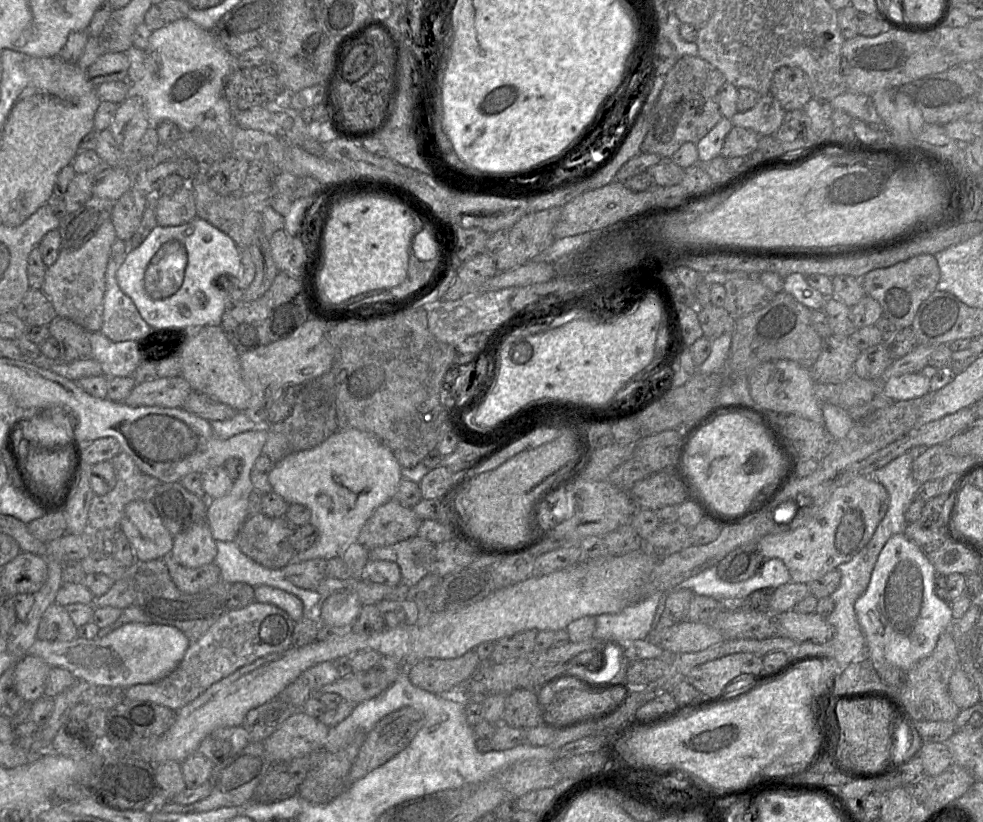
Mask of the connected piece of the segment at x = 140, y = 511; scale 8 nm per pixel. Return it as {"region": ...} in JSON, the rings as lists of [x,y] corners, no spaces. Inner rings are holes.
{"region":[[[132,501],[124,509],[119,529],[129,540],[136,561],[162,559],[171,553],[173,536],[151,501]]]}

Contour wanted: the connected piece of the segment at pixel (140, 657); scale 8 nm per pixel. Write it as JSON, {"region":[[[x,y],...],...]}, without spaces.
{"region":[[[128,623],[105,637],[75,638],[66,642],[36,639],[28,655],[42,658],[50,667],[72,672],[77,681],[98,686],[127,688],[161,680],[177,668],[190,641],[179,629],[160,624]]]}

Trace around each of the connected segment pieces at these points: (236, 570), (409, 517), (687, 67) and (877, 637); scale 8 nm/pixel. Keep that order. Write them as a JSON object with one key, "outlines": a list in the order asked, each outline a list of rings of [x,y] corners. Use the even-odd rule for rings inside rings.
{"outlines":[[[[216,541],[216,545],[213,563],[219,568],[222,580],[229,584],[243,582],[253,587],[267,585],[281,589],[302,601],[304,616],[312,616],[311,609],[321,599],[317,590],[299,588],[286,579],[282,569],[271,569],[254,562],[240,551],[235,541]]],[[[391,499],[367,520],[358,542],[367,549],[392,545],[417,535],[422,521],[412,508]]],[[[699,55],[679,57],[665,76],[640,152],[671,157],[684,143],[697,144],[723,117],[719,92],[725,82],[723,73]]],[[[903,533],[888,539],[867,589],[854,604],[871,662],[886,662],[906,672],[932,653],[939,636],[954,622],[951,604],[934,592],[936,576],[928,556]]]]}

